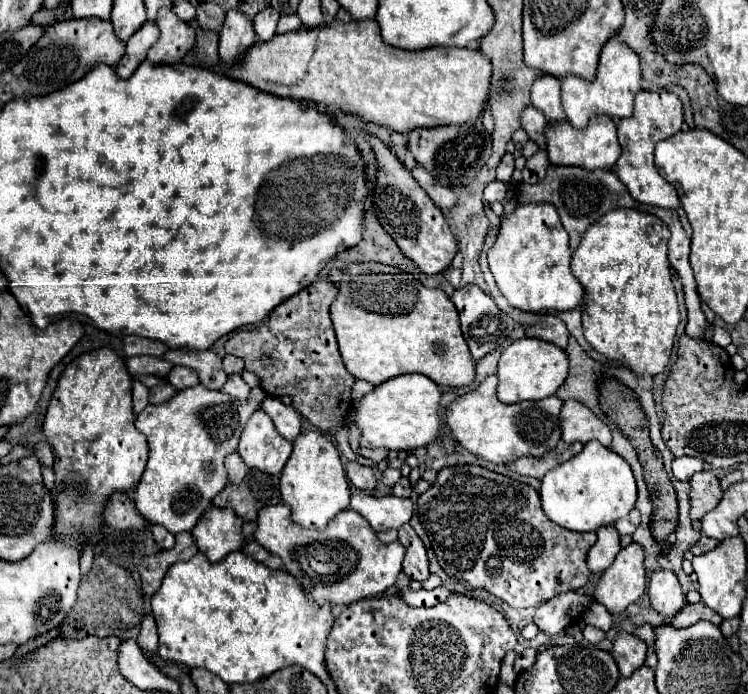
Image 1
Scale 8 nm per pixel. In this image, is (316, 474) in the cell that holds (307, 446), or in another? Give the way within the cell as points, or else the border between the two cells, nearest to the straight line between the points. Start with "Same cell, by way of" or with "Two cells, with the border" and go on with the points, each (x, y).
Same cell, by way of (315, 452), (313, 465)

